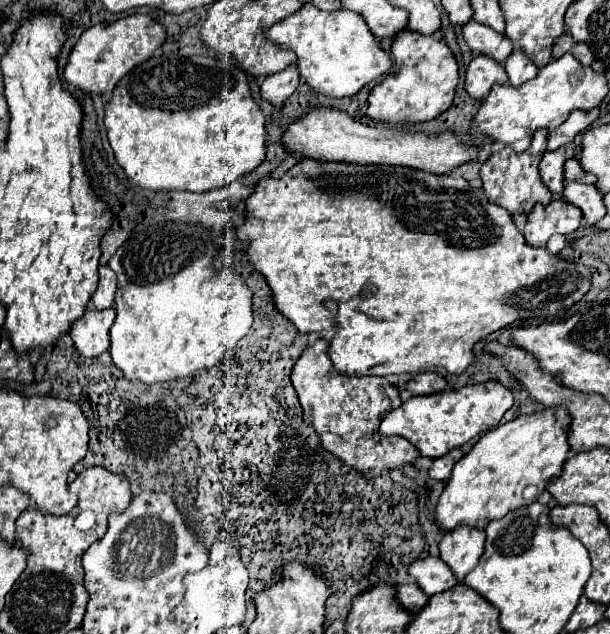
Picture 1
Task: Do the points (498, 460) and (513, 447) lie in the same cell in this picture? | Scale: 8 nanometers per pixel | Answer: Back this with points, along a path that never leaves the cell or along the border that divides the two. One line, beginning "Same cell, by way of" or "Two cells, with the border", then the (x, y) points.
Same cell, by way of (504, 452)

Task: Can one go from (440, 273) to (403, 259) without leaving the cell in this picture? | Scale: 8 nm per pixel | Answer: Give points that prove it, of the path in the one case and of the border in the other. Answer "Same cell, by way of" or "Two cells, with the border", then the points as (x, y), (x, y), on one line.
Same cell, by way of (429, 269)

